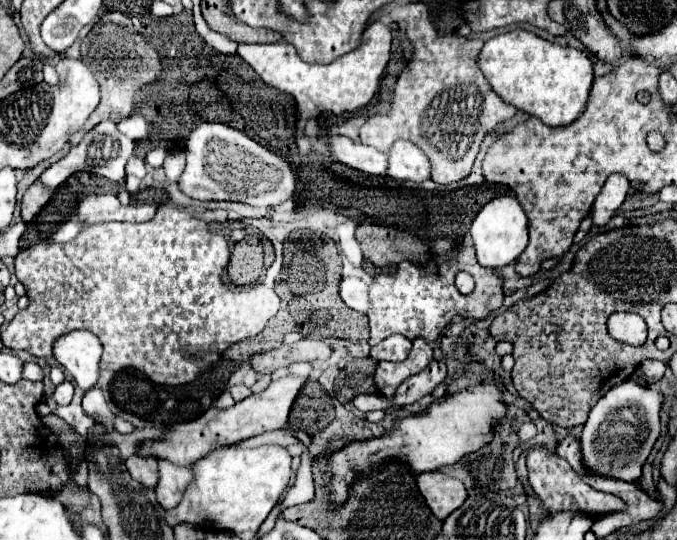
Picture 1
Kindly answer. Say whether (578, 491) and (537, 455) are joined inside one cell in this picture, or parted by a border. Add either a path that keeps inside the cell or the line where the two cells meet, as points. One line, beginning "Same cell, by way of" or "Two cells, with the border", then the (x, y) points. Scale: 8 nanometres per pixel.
Same cell, by way of (549, 479)

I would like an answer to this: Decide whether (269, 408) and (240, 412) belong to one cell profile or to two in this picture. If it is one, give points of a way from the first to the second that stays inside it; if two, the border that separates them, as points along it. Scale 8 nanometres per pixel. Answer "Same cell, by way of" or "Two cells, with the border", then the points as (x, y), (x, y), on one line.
Same cell, by way of (255, 408)

